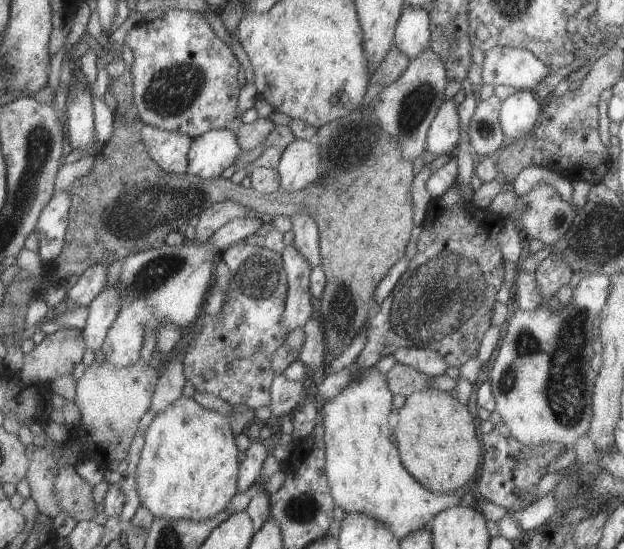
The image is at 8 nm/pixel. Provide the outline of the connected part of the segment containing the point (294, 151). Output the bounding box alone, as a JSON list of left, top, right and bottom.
[277,139,321,193]

